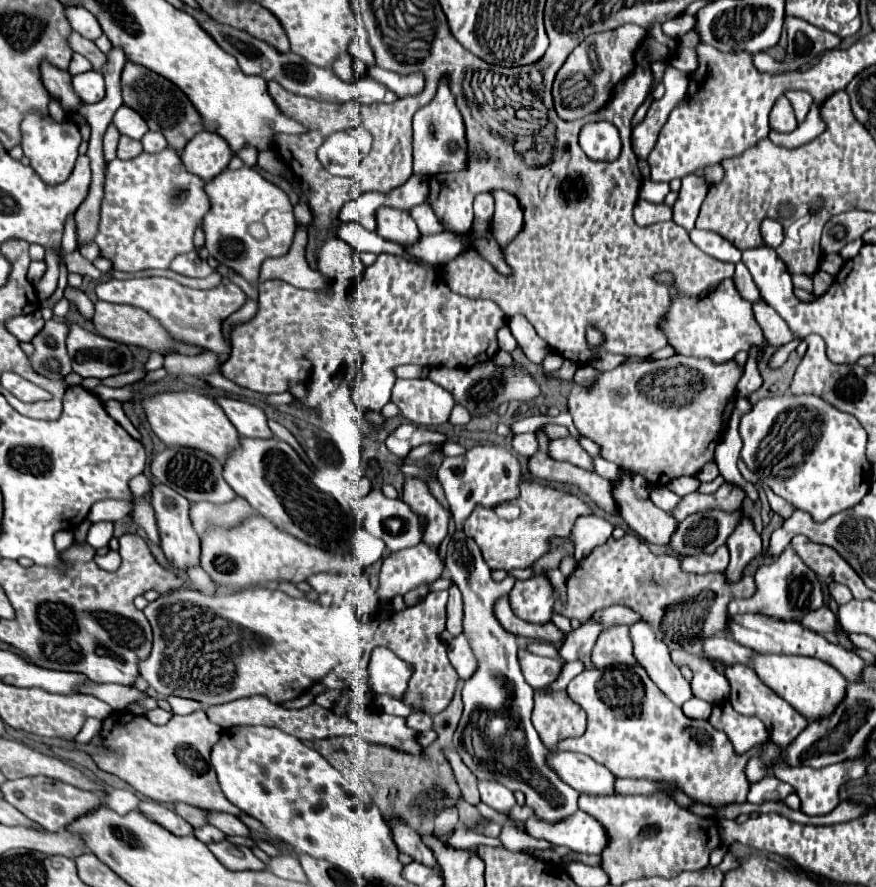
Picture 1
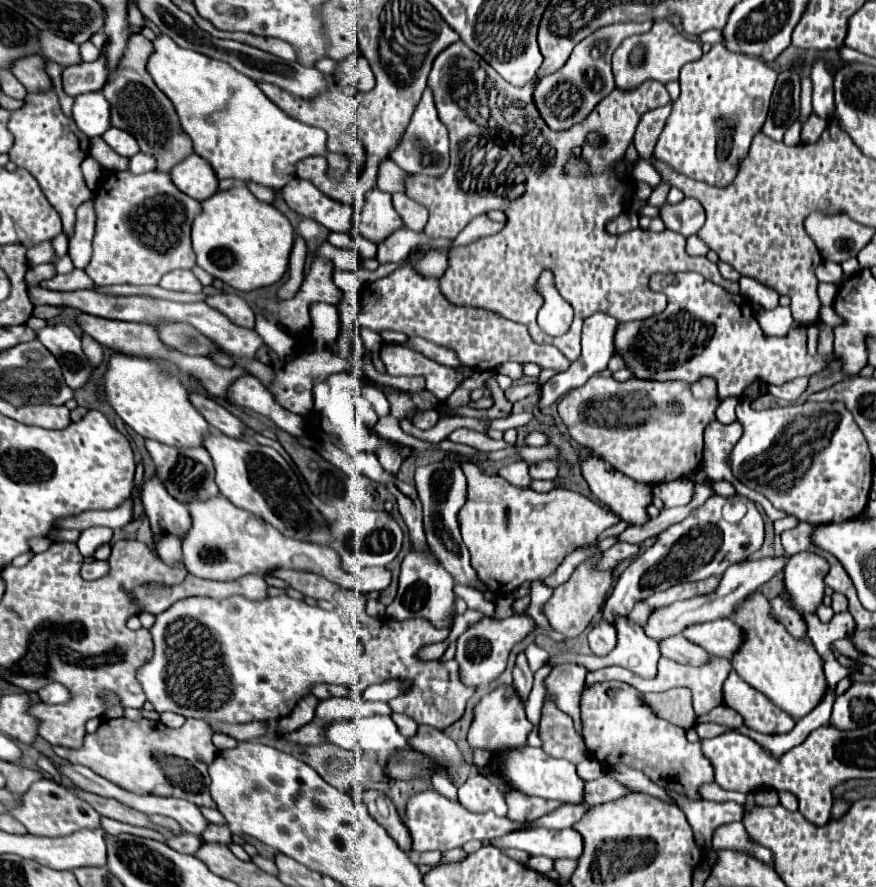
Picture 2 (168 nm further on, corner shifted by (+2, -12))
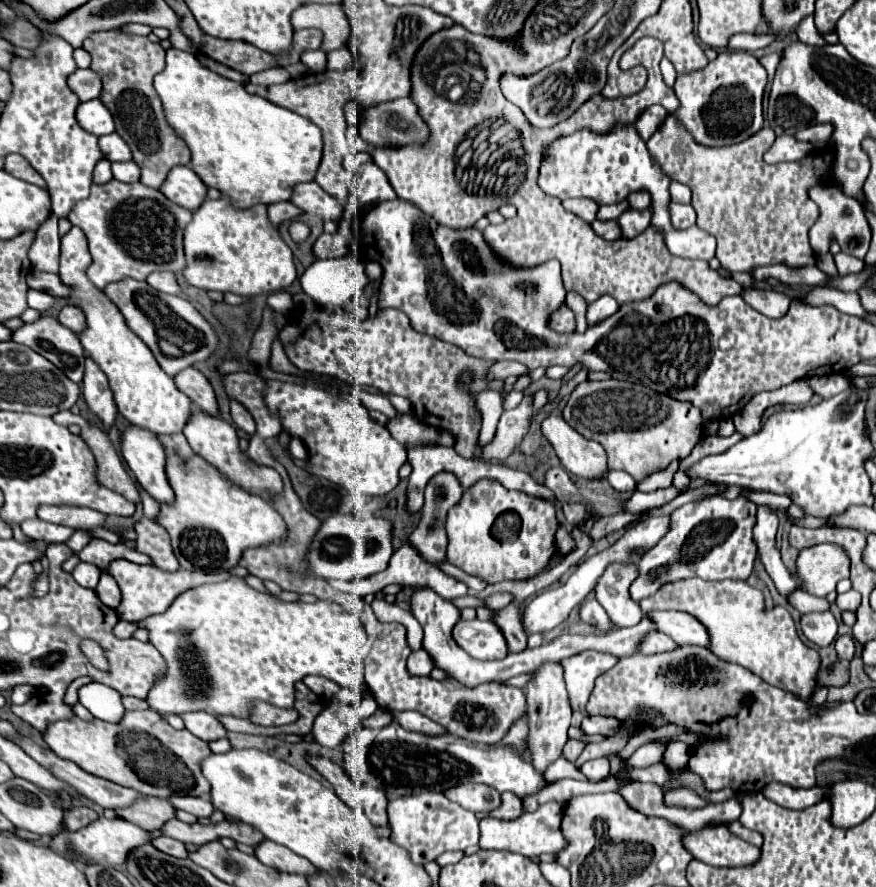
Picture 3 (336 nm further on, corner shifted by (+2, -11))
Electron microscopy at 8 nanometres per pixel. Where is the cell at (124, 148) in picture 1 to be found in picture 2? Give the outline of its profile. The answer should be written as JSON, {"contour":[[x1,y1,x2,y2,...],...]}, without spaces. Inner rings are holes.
{"contour":[[102,137,92,139,90,143,90,157,94,157,106,171,116,173,116,171,124,171,128,167,128,159,124,159,122,155,118,155,116,151,112,151]]}

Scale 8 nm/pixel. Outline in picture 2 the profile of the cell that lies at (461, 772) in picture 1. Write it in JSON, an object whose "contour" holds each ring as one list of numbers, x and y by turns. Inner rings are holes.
{"contour":[[418,725,418,731,412,737,408,737,408,743,414,749,424,751,428,757,436,759,450,773,450,779,456,787,460,787,468,779,468,773,470,773,468,763,464,761,456,743,440,729]]}

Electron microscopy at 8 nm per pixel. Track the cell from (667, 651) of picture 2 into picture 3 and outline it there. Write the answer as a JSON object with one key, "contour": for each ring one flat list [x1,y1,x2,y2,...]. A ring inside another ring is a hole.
{"contour":[[652,632,644,640,644,646,640,646,640,652,642,654,660,654,660,652,672,652,676,648,678,648,678,644,672,638,668,638,662,632]]}

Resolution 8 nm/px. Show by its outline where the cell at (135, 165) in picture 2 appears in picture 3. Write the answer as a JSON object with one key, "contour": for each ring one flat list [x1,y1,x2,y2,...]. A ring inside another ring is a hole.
{"contour":[[134,160,112,162,112,174,120,182,136,182,140,180,140,166]]}

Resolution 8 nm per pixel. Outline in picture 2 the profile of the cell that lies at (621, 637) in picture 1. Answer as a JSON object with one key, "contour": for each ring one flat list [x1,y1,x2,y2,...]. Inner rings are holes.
{"contour":[[598,619,588,633,588,643,592,653,608,655,616,647,616,629,606,619]]}

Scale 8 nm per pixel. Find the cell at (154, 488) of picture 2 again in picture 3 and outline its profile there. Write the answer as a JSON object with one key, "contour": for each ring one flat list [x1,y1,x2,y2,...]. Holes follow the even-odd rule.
{"contour":[[130,426,122,434,122,456,140,486,160,504,174,502,174,490,166,476,166,454,152,432]]}

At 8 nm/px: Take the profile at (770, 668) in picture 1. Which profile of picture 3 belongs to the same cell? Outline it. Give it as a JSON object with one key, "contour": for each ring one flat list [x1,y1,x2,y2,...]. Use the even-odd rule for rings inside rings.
{"contour":[[688,578,688,580,680,580,680,582,670,582,664,584,654,596,644,598,640,602,640,608,644,614,652,612,652,610,682,610,688,612,692,616,696,616,710,632,710,650,724,662,734,662,746,670,750,670,752,674,764,678,764,682,782,688,790,694,796,694,796,698,806,700,812,696,814,688,816,688,816,676,820,670,820,656,816,650,808,648,794,626,794,620,790,616,790,612,782,606,774,606,772,610,766,608,764,602,764,594,752,586,748,586,744,580,740,582,708,582,702,578]]}

